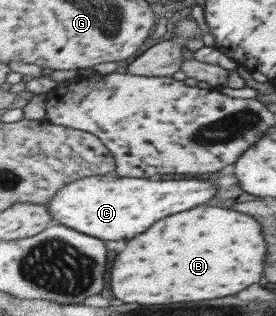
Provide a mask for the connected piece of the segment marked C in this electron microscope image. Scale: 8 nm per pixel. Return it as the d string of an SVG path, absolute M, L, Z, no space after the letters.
M114 173L104 176L83 177L65 184L63 189L49 202L53 219L63 225L71 225L71 229L79 229L81 233L119 241L131 239L143 231L147 231L153 223L173 213L181 213L211 201L217 193L215 184L202 179L145 179L121 177Z

